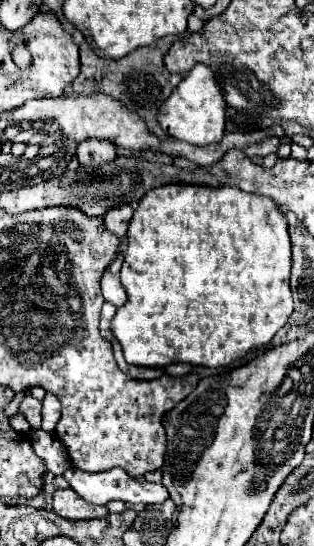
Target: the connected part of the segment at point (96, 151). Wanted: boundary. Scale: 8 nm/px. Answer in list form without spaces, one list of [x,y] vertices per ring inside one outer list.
[[[83,140],[77,148],[77,160],[83,168],[99,168],[117,158],[117,148],[105,140]]]

